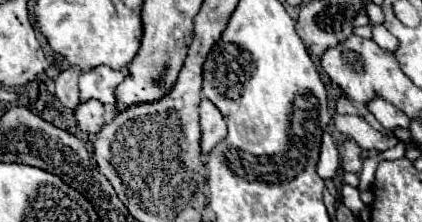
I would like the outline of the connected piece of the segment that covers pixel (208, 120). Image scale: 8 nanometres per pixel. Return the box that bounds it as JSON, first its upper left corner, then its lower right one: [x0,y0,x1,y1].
[200,98,226,156]

